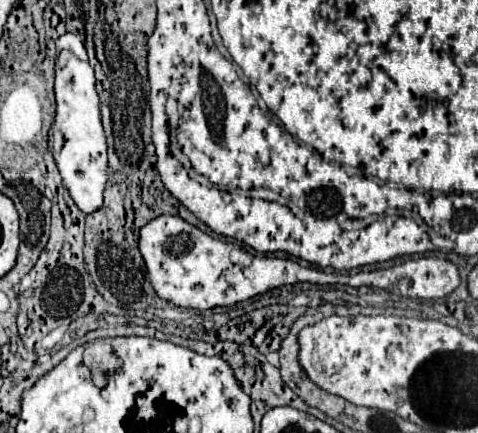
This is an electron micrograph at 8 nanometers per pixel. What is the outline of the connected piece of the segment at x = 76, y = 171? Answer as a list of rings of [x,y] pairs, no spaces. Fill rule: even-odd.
[[[64,34],[56,42],[58,54],[66,54],[64,66],[56,68],[54,94],[56,94],[56,116],[50,128],[50,142],[54,142],[52,154],[60,170],[62,182],[68,188],[76,206],[88,216],[94,214],[104,200],[104,186],[108,182],[108,160],[106,160],[106,136],[100,122],[100,100],[94,88],[94,72],[88,64],[84,44],[74,34]]]

